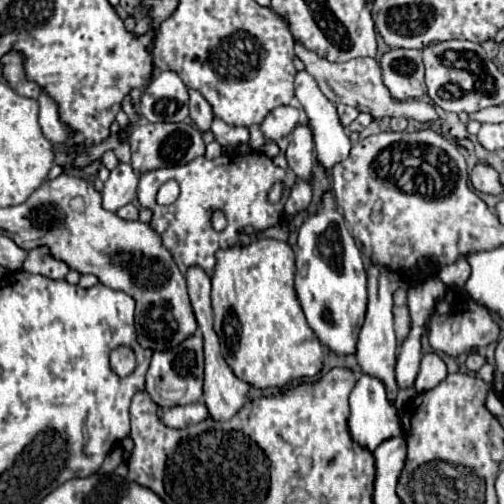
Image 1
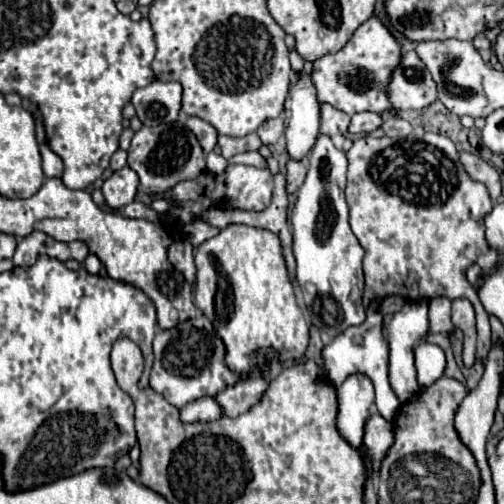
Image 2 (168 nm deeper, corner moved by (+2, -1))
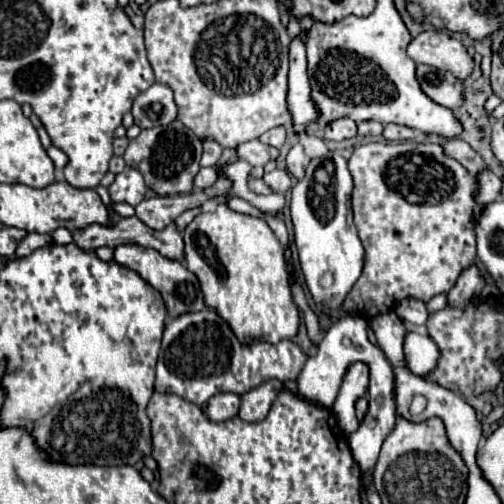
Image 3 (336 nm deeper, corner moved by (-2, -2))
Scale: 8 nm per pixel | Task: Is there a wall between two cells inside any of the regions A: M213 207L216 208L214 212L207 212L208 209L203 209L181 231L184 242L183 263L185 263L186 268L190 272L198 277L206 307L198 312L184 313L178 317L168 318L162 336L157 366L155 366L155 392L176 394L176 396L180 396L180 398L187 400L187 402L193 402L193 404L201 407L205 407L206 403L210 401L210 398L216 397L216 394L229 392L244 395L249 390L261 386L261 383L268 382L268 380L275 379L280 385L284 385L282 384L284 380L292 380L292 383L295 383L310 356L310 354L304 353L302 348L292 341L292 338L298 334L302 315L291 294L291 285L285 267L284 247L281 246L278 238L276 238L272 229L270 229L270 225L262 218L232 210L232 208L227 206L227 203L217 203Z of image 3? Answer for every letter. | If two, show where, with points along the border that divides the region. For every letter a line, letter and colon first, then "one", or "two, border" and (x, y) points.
A: two, border (206, 306), (222, 318), (242, 343), (254, 339), (272, 342), (291, 339)

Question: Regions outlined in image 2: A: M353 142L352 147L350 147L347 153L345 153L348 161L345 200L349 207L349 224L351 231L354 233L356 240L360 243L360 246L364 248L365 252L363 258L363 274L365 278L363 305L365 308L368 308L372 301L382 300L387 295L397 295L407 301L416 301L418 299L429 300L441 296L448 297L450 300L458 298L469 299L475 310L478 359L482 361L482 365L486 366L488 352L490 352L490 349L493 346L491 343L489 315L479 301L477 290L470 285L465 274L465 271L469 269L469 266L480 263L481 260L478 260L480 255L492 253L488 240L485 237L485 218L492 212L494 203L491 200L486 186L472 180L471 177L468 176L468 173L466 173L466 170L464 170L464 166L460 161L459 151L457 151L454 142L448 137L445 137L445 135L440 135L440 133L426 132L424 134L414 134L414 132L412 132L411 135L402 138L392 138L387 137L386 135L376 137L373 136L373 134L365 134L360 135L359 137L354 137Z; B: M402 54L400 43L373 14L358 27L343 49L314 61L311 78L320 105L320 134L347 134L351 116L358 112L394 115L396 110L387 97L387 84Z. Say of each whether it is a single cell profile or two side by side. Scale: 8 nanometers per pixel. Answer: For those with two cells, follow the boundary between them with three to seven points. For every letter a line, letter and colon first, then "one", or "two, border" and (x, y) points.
A: one
B: two, border (319, 102), (331, 104), (350, 116)

